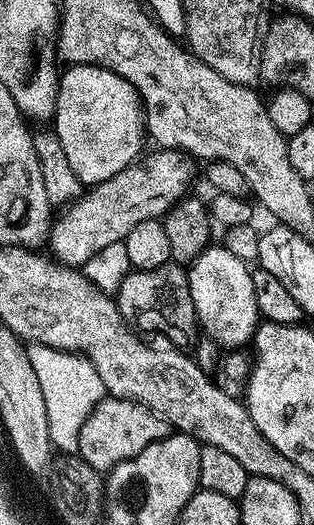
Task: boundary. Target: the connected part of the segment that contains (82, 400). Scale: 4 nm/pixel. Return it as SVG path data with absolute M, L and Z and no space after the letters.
M31 344L28 352L36 379L40 379L40 391L44 391L44 407L48 407L48 431L50 444L59 454L77 453L80 443L80 427L92 415L92 411L107 396L104 379L96 375L96 367L87 357L78 353L65 353L52 347Z

